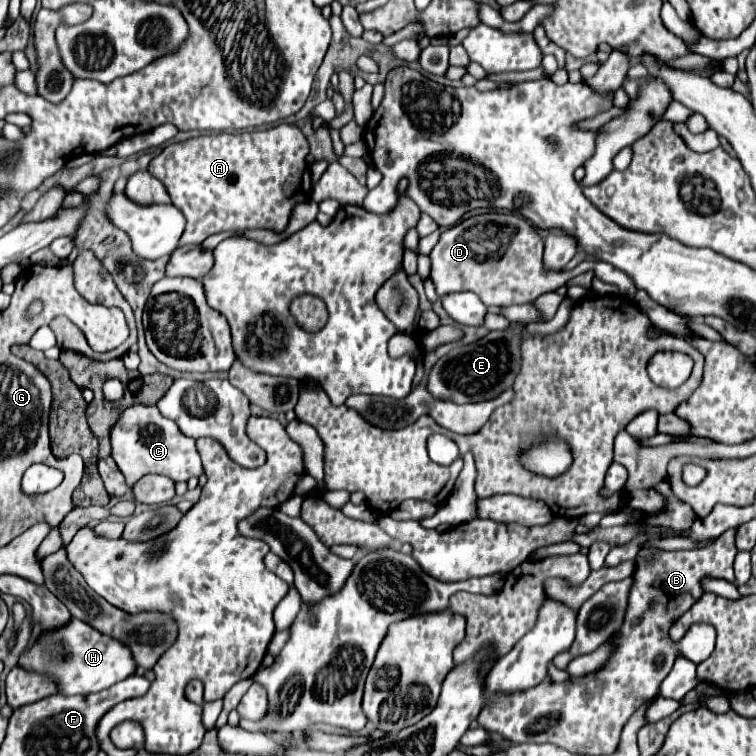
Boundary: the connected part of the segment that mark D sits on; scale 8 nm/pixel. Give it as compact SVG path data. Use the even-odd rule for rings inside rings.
M487 212L471 216L453 228L447 228L441 232L439 242L429 254L431 258L431 280L437 288L437 294L451 294L451 292L475 292L487 306L511 306L511 304L527 304L533 302L537 296L549 290L561 288L569 278L587 272L593 262L585 260L571 272L545 272L543 270L543 238L539 236L539 230L525 218L515 214L499 214L499 212Z

